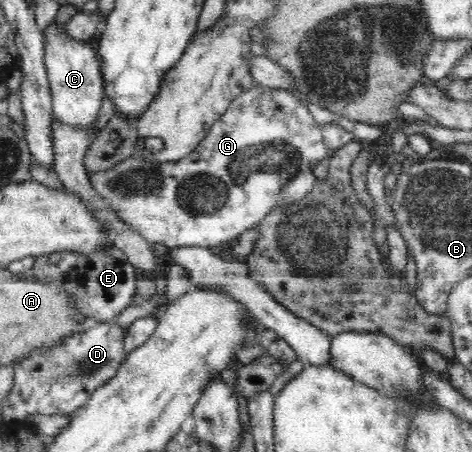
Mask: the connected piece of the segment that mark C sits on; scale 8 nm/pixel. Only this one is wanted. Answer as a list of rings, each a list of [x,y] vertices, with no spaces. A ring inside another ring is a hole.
[[[53,21],[43,34],[46,52],[45,67],[51,84],[52,113],[57,121],[71,128],[84,129],[93,133],[100,113],[99,109],[105,100],[98,53],[95,53],[93,47],[85,42],[73,42],[73,39],[62,31],[62,26]]]

